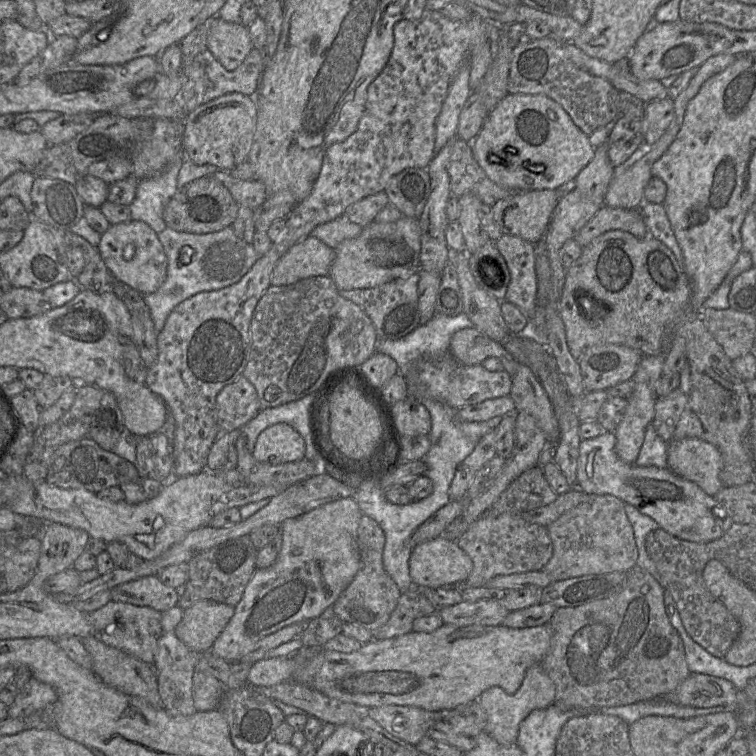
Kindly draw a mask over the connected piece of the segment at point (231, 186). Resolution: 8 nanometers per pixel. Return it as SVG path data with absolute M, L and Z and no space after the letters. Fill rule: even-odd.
M225 170L216 171L212 176L229 190L239 206L255 209L268 198L266 187L259 180L241 180Z

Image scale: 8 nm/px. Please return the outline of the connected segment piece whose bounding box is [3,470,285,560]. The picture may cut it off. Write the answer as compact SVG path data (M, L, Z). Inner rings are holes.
M203 470L194 475L171 477L170 481L163 483L157 496L138 504L129 504L125 500L113 502L100 498L96 493L85 489L60 488L46 480L31 481L21 474L7 476L3 501L14 513L35 517L42 522L83 529L90 537L101 539L105 543L119 541L128 547L129 552L143 560L151 560L182 540L189 532L209 525L211 519L221 511L272 498L284 490L261 485L233 487L220 473Z

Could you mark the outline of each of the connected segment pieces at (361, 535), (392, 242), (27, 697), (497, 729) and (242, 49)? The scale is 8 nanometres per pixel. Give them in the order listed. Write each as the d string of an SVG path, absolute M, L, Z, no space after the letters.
M362 515L357 529L357 546L360 554L360 568L349 585L342 591L330 608L330 612L343 623L352 623L374 631L383 626L397 606L402 592L384 569L382 554L385 535L378 523Z
M402 216L390 223L373 221L361 233L344 240L335 249L328 275L338 289L373 288L391 280L408 277L420 270L421 231L417 218Z
M31 677L18 693L15 701L8 706L8 717L27 717L54 704L56 700L57 692L51 685Z
M541 663L534 664L527 669L522 684L513 694L506 693L498 686L492 686L479 696L478 703L487 718L485 732L502 745L516 744L519 726L524 718L534 709L546 708L553 704L554 699L554 683L545 673Z
M218 16L209 20L211 20L211 27L207 36L207 49L226 70L233 71L244 61L253 48L248 27L241 22L227 22Z

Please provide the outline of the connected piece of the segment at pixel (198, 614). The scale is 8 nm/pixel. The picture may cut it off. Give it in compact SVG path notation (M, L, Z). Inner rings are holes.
M200 600L186 608L175 628L178 639L189 649L209 651L235 612L235 606Z

